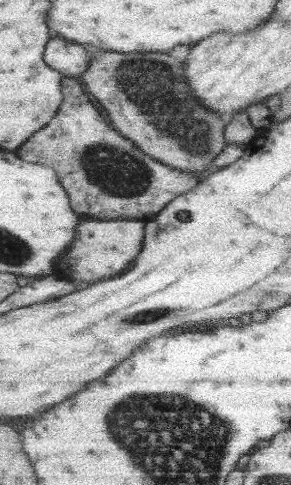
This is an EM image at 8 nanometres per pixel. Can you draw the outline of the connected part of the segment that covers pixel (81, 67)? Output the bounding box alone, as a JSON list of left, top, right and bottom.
[47,40,91,78]

